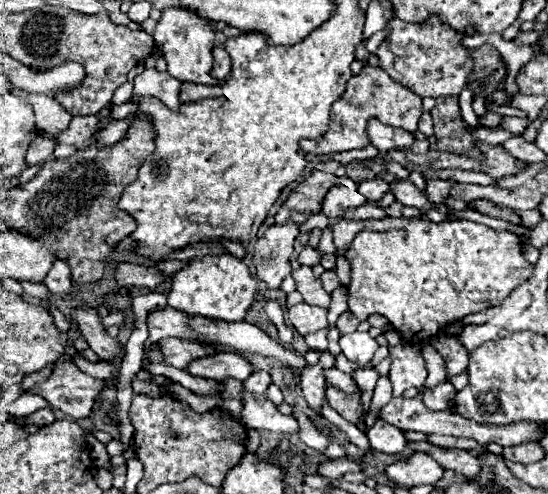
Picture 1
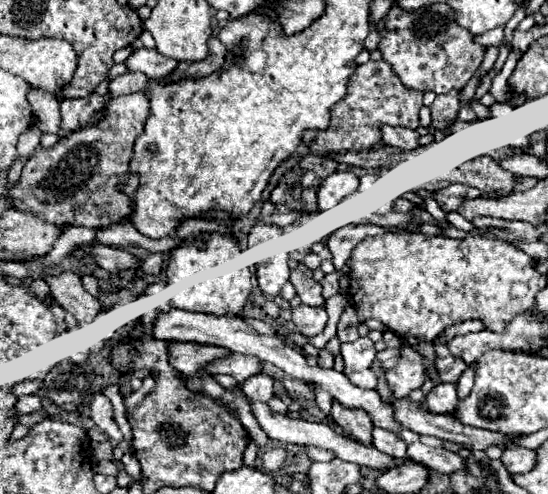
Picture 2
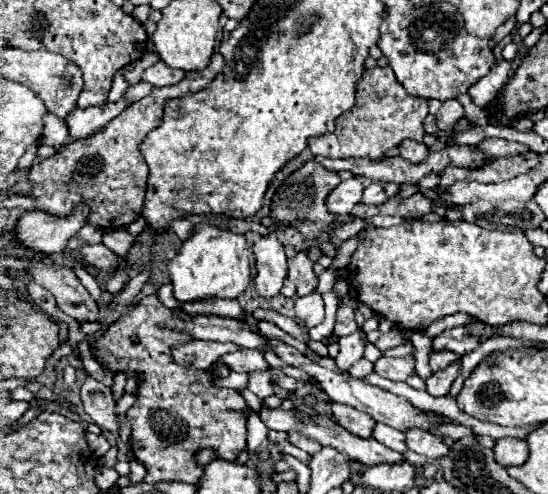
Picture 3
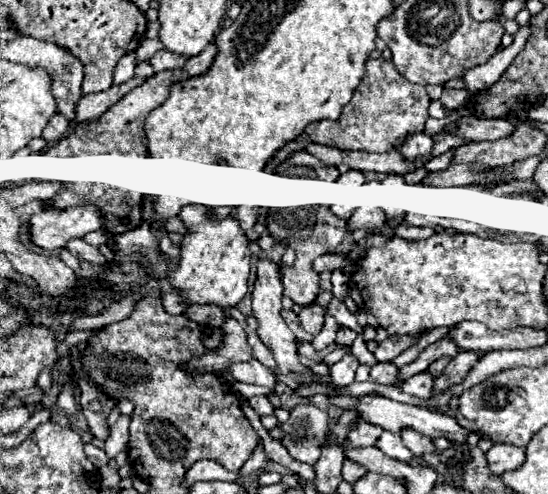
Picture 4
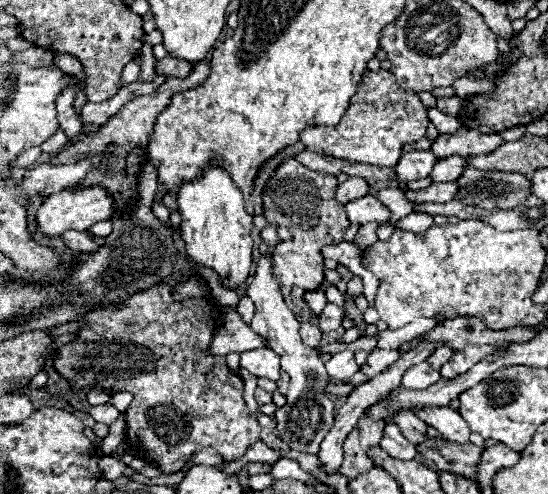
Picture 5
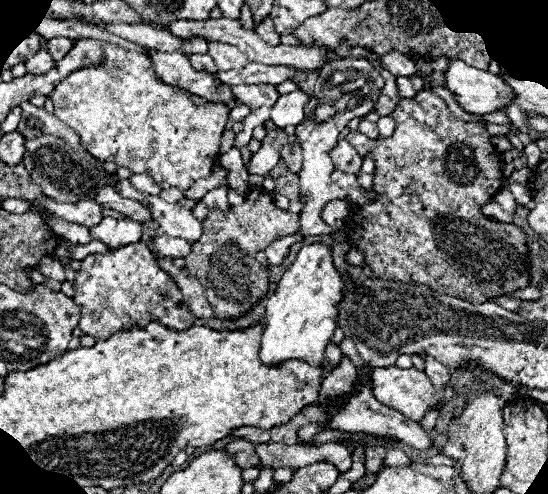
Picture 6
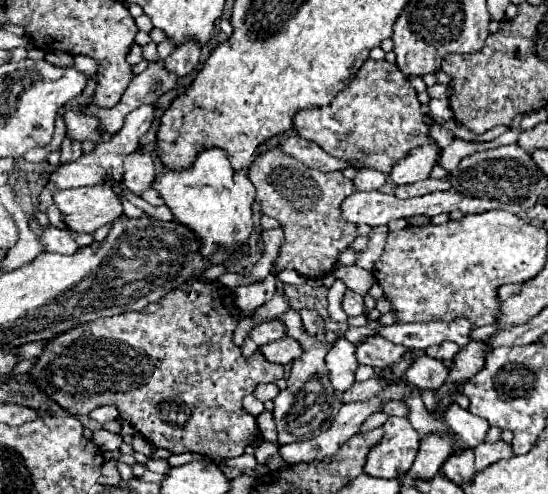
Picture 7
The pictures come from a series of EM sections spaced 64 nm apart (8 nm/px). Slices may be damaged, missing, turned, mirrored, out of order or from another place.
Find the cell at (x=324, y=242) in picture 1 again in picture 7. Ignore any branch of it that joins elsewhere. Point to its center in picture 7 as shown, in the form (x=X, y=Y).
(x=367, y=180)

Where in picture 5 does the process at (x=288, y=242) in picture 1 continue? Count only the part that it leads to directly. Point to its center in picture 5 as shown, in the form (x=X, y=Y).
(x=306, y=420)

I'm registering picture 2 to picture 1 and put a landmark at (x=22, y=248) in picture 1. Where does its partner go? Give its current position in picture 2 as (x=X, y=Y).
(x=14, y=237)

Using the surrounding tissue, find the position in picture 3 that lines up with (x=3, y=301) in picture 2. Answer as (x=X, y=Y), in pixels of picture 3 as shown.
(x=8, y=311)

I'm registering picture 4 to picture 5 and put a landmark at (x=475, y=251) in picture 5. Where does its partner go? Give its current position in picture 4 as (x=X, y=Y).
(x=474, y=261)

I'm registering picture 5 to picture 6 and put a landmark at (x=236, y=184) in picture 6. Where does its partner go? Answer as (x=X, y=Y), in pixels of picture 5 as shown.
(x=341, y=277)

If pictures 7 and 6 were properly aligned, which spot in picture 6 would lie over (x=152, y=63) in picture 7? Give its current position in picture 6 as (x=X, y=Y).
(x=262, y=473)

